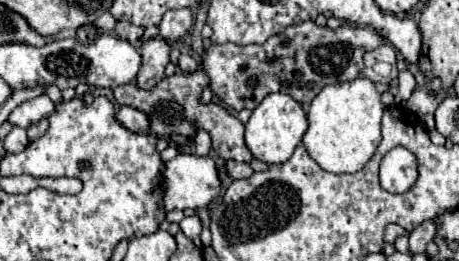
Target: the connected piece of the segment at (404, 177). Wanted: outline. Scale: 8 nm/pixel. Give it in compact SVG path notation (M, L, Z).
M392 148L380 162L380 186L386 192L392 194L402 194L408 188L412 188L412 184L416 184L416 176L418 176L418 164L416 164L416 156L412 156L412 152L408 152L406 148Z

